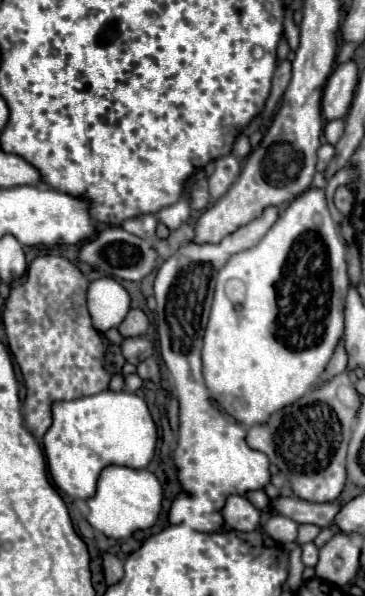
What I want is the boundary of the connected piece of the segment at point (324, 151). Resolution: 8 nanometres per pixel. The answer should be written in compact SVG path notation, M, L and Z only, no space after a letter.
M332 144L320 146L320 150L318 150L318 164L316 164L318 172L326 172L328 166L330 166L330 160L332 160L334 156L336 156L336 148L334 148Z

